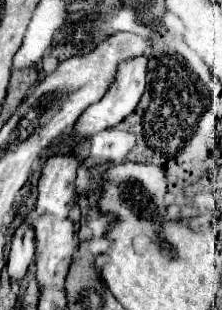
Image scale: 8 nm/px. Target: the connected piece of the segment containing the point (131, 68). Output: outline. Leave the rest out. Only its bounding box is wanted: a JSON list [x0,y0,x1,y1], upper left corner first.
[70,53,150,143]

